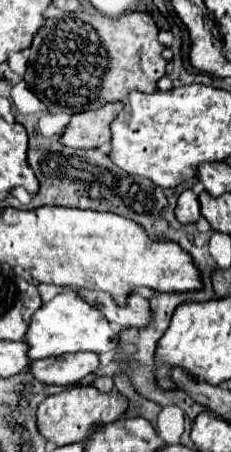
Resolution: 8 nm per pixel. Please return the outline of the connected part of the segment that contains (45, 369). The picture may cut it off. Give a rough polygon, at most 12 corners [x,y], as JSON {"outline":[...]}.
{"outline":[[96,353],[32,361],[28,371],[46,385],[76,385],[94,373]]}

